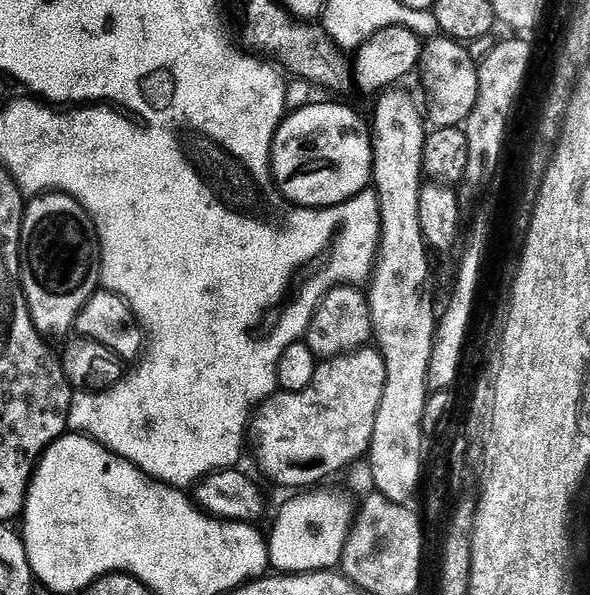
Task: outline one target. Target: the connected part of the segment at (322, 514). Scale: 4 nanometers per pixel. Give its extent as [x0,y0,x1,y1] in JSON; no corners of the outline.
[269,490,354,574]

